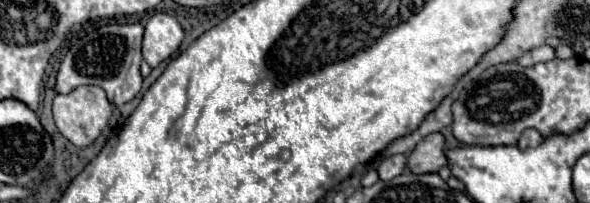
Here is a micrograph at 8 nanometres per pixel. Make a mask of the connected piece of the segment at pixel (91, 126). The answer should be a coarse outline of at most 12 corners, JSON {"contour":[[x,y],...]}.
{"contour":[[97,85],[53,99],[57,129],[75,147],[107,127],[111,103]]}

